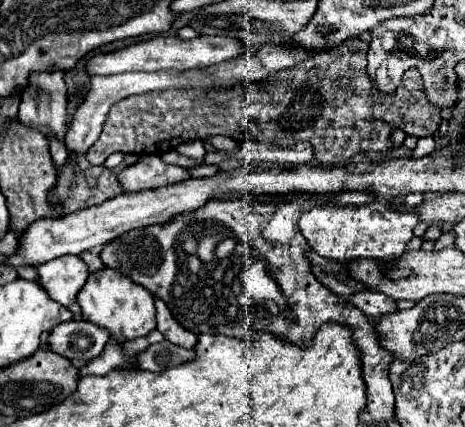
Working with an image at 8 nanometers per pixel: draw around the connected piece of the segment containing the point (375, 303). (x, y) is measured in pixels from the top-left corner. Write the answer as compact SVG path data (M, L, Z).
M353 293L353 297L349 297L349 303L353 303L357 309L361 309L365 315L385 315L395 311L397 303L391 297L385 297L383 293Z

